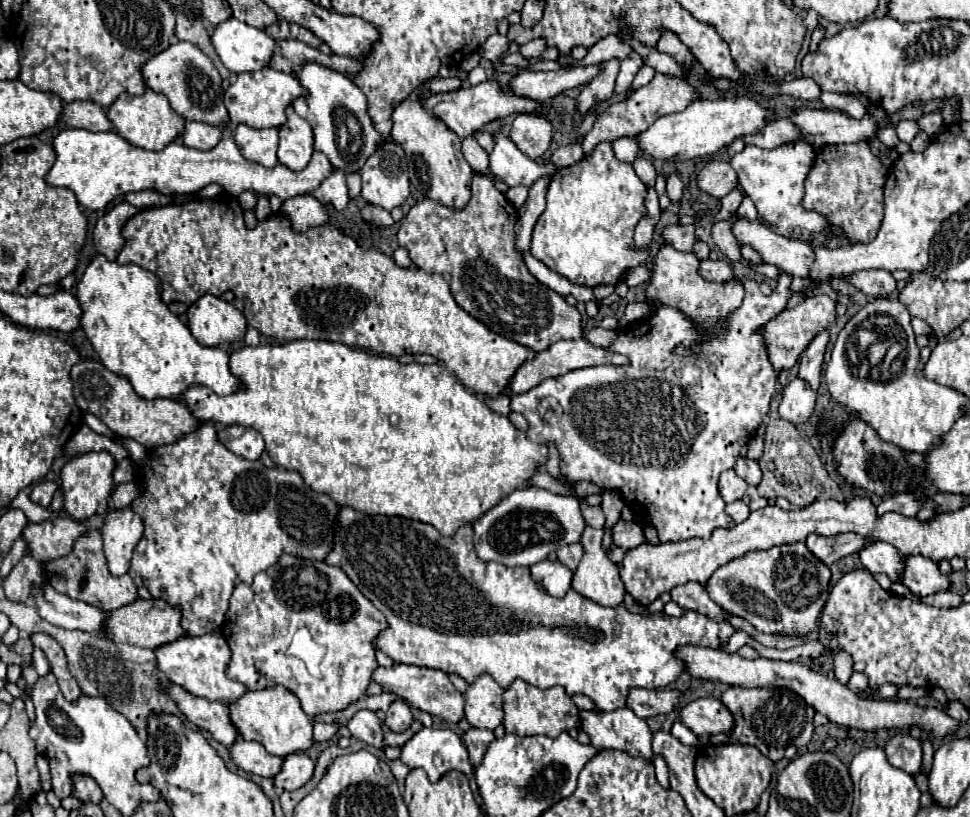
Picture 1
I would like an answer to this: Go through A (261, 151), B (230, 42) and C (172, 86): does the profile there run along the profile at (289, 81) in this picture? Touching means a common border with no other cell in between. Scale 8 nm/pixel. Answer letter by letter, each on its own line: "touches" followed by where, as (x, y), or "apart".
A: touches (252, 127)
B: touches (252, 71)
C: touches (226, 109)

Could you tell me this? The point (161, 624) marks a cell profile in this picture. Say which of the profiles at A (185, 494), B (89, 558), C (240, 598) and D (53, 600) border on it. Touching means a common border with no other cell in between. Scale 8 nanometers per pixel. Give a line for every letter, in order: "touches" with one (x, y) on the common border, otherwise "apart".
A: touches (180, 611)
B: touches (124, 606)
C: apart
D: touches (105, 623)

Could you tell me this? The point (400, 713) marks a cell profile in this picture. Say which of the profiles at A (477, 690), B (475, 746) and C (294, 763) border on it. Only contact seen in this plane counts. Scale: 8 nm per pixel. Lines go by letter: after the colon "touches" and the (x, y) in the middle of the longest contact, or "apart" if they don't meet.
A: apart
B: apart
C: apart

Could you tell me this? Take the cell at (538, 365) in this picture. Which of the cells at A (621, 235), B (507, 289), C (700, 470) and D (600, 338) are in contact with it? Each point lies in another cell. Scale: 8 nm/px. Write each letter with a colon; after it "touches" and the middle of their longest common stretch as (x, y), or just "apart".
A: apart
B: touches (560, 340)
C: touches (580, 368)
D: touches (595, 344)

